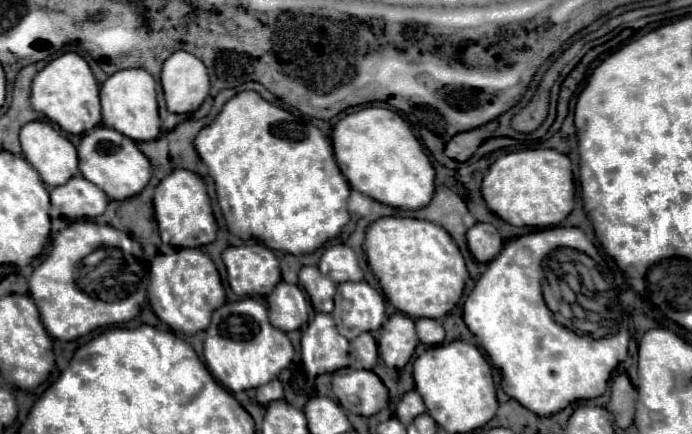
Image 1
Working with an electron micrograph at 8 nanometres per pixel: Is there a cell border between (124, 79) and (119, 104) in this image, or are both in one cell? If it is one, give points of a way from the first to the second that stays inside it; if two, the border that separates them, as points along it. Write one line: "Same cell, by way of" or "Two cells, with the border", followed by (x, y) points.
Same cell, by way of (130, 96)

